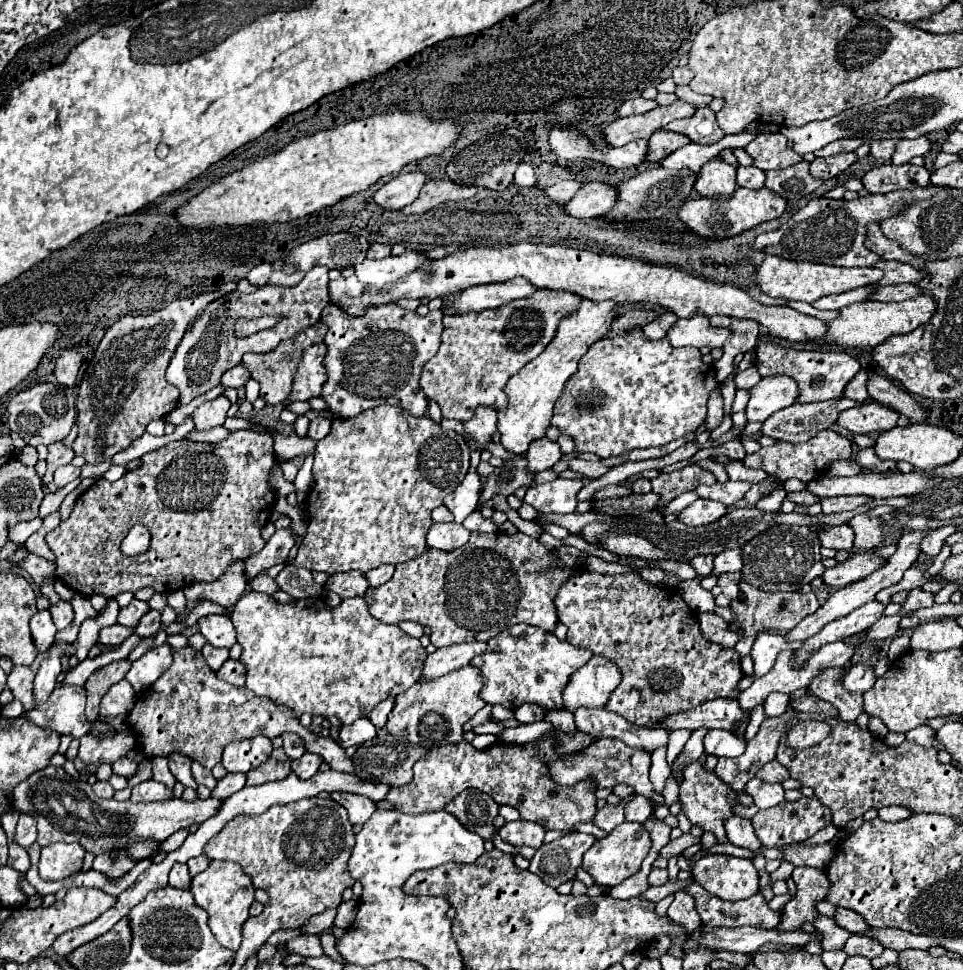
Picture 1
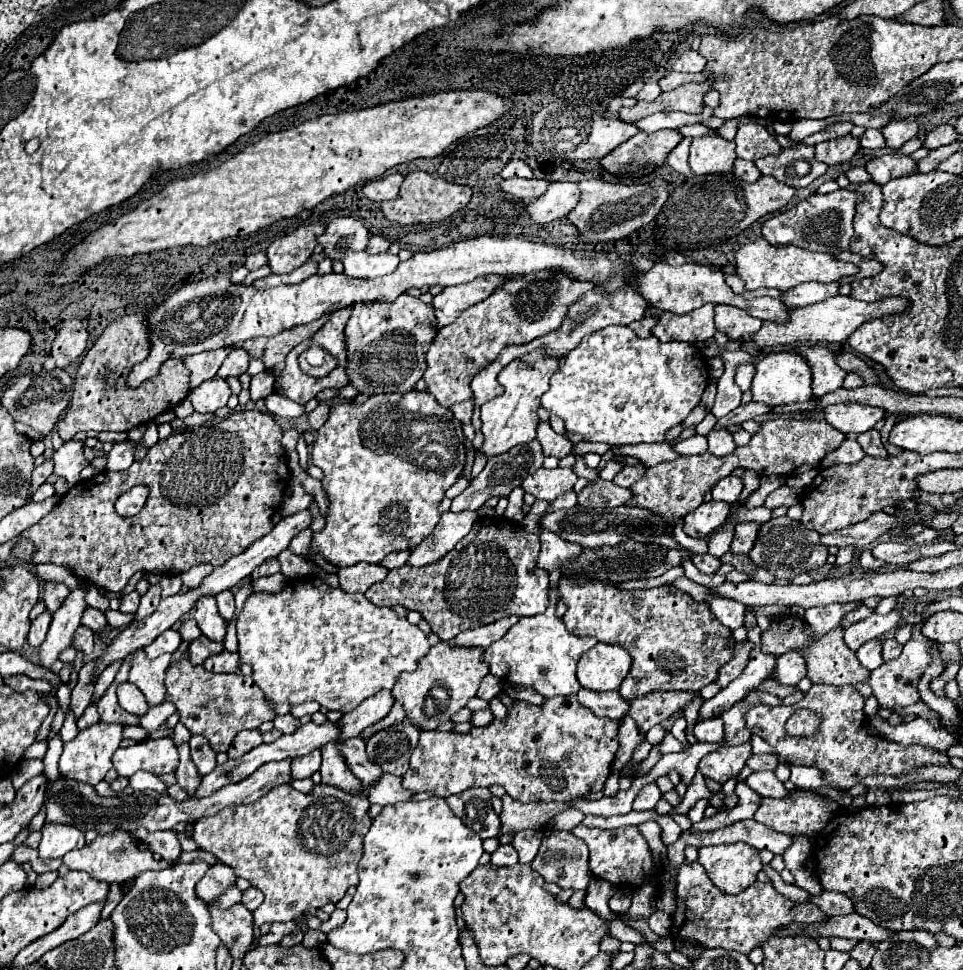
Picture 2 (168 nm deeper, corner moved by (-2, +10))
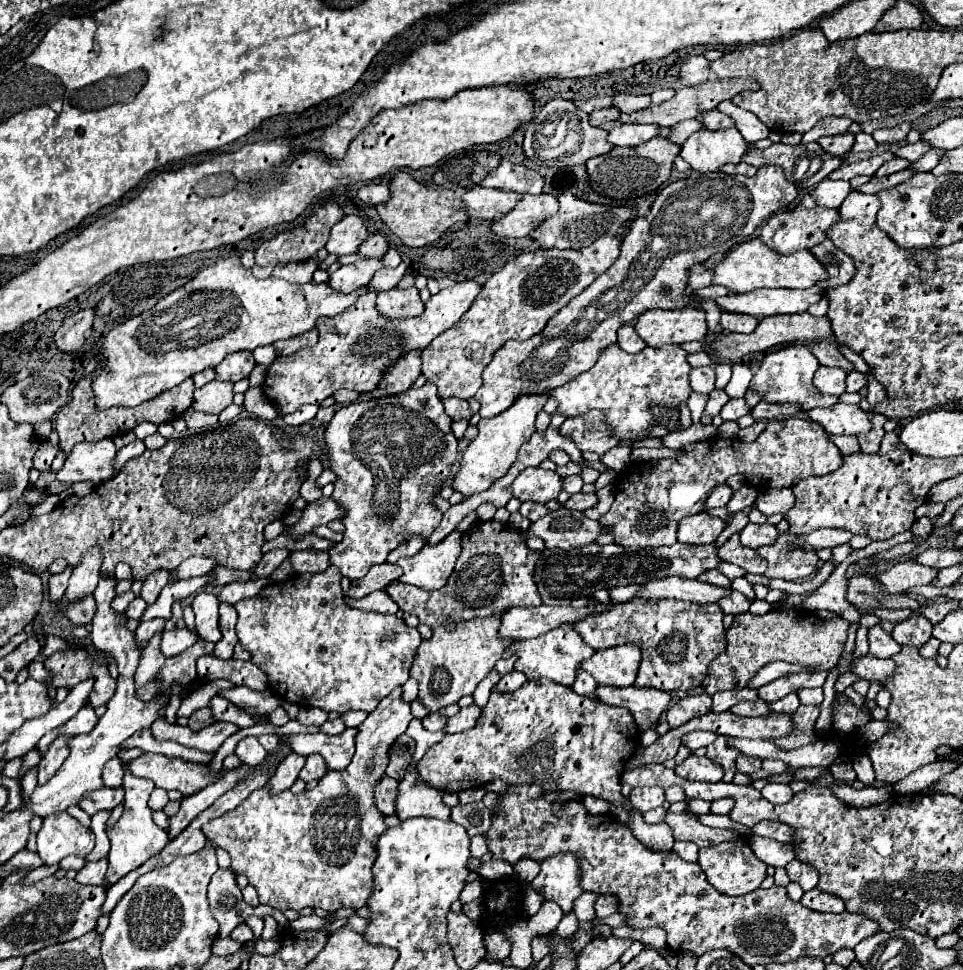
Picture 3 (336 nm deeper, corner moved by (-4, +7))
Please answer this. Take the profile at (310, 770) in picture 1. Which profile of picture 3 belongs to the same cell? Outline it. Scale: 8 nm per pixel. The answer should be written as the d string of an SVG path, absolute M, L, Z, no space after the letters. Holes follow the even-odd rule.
M308 755L304 769L300 771L300 779L302 781L314 781L314 779L322 779L326 775L326 765L324 765L324 757L320 755Z

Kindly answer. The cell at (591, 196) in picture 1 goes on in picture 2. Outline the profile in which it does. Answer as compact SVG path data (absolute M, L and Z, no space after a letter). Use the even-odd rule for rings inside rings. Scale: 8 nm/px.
M552 182L534 204L528 204L528 214L534 222L546 224L570 214L572 206L578 204L578 182Z

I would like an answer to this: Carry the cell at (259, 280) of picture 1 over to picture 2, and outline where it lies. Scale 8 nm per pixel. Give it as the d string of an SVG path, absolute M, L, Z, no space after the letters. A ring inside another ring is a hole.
M256 252L256 254L248 256L248 260L246 260L246 268L248 268L250 272L254 272L254 270L258 270L258 268L262 268L262 266L268 266L268 262L266 262L266 254L264 254L264 252Z

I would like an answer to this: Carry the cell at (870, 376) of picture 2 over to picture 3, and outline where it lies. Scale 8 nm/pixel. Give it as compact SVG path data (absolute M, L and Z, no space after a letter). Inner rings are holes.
M828 339L828 341L814 341L814 343L810 343L808 347L810 347L812 355L818 357L820 365L826 365L826 367L840 367L840 369L844 369L846 373L850 373L850 371L854 369L852 363L838 351L836 343L830 341L830 339Z

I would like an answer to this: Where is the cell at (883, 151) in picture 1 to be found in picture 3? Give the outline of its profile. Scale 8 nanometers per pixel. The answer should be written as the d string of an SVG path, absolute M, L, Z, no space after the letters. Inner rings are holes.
M858 133L856 135L856 143L852 145L852 153L872 151L872 149L876 149L876 141L870 135L866 135L866 133Z

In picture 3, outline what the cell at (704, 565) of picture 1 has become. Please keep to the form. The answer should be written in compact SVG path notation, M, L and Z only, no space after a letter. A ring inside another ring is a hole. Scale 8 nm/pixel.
M712 569L712 571L708 571L708 573L702 573L698 579L700 579L700 581L704 581L704 583L710 583L710 585L730 587L730 579L728 579L728 577L724 577L718 569Z

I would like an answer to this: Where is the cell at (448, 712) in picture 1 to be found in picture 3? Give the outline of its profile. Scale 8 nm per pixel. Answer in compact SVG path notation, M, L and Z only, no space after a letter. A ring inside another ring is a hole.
M508 609L492 617L478 617L474 621L456 623L452 631L440 625L432 629L430 639L422 639L420 649L416 651L416 661L412 661L410 675L418 679L418 699L430 709L430 713L436 713L440 707L456 703L464 695L472 695L476 685L494 669L496 661L506 657L506 649L512 643L512 639L502 639L498 635L498 627L506 611Z

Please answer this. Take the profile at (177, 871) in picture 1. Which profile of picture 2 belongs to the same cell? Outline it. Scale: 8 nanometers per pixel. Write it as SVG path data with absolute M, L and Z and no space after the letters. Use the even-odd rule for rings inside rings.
M138 830L136 836L148 844L148 848L152 852L156 852L160 858L164 858L168 864L176 864L180 854L182 854L182 848L180 848L180 842L176 840L176 834L174 832L154 832L154 834L148 834L146 830Z

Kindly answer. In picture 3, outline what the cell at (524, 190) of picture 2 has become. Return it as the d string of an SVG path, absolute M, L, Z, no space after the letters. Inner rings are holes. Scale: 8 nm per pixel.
M472 185L464 195L462 203L466 207L466 213L470 219L496 219L508 213L516 203L520 195L512 191L500 191L500 189L484 189L480 185Z

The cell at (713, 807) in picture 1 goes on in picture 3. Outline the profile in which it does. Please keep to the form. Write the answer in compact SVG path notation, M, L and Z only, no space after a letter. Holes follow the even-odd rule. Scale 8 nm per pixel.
M706 693L694 697L682 697L678 703L668 707L666 721L670 727L678 727L680 723L686 723L694 717L702 717L708 711L712 711L712 697L708 697Z

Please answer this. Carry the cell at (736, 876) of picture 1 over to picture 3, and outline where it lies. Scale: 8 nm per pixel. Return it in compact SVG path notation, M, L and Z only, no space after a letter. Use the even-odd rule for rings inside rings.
M742 837L700 849L698 865L706 873L708 883L724 895L746 895L746 893L758 889L760 883L766 879L766 865L760 859L756 859L750 845Z

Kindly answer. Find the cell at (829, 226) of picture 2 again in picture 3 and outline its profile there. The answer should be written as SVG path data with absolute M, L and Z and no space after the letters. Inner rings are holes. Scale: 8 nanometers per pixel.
M796 207L792 211L772 215L762 225L758 239L778 253L794 253L824 241L826 229L830 229L836 221L840 221L840 213L836 209Z

